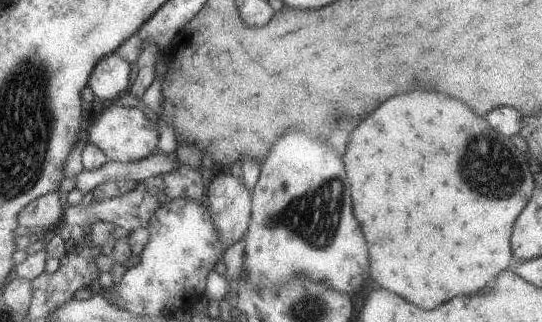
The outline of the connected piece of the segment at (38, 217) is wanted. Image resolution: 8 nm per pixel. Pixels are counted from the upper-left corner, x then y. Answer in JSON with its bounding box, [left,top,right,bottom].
[17,192,61,229]

